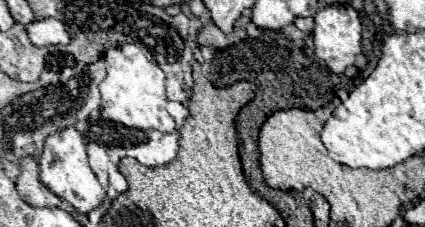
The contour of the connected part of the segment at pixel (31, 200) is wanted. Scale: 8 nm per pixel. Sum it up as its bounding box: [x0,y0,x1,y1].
[17,156,61,206]

